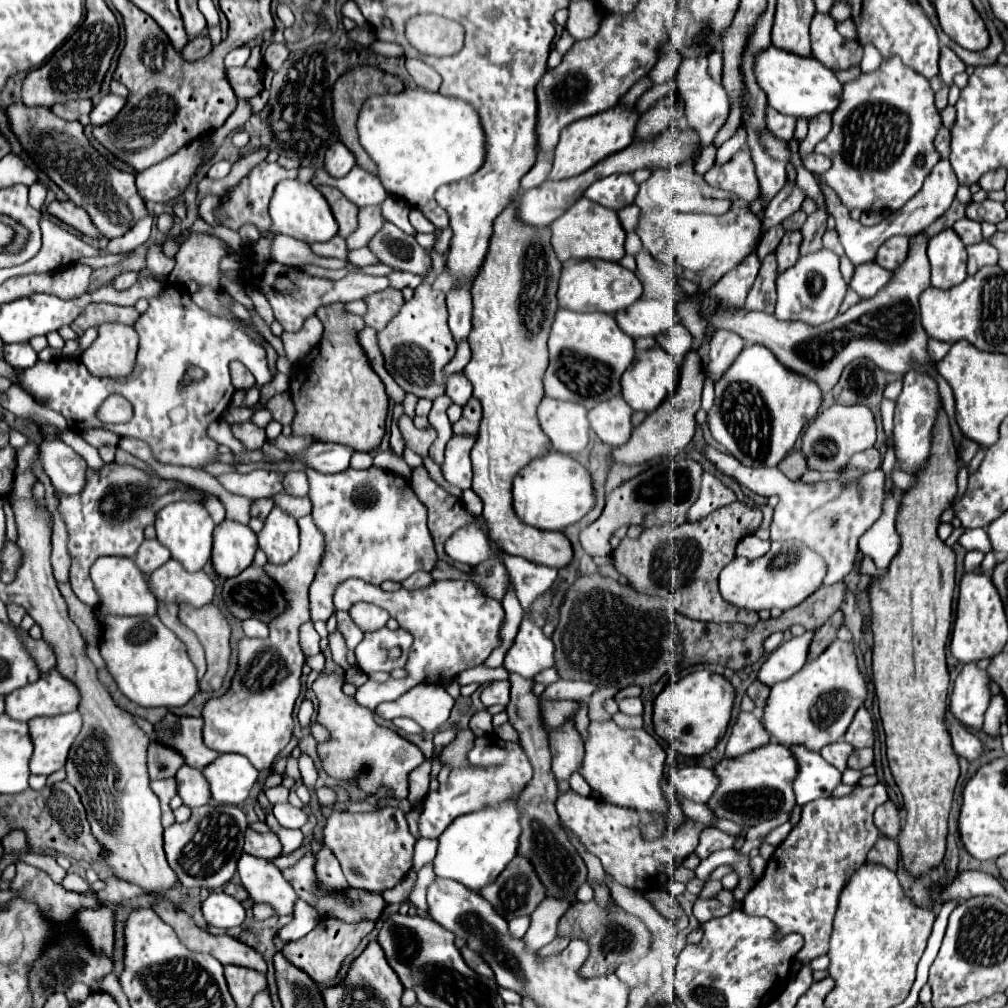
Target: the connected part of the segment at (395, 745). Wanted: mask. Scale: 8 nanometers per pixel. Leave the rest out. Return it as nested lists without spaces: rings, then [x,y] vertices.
[[[322,672],[314,682],[314,692],[320,700],[316,720],[330,732],[330,738],[316,746],[324,772],[336,780],[346,780],[350,786],[358,786],[368,794],[378,786],[388,786],[394,790],[396,800],[404,800],[408,796],[408,774],[426,760],[424,754],[398,732],[376,724],[372,710],[362,708],[352,696],[346,696],[342,684],[344,678],[330,672]]]

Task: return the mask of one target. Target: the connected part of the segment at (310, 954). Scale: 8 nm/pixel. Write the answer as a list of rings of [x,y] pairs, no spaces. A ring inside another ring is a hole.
[[[322,918],[320,924],[302,940],[294,940],[282,946],[282,954],[286,956],[286,960],[290,960],[296,968],[302,968],[302,972],[306,972],[320,988],[332,986],[338,980],[338,970],[344,962],[348,962],[350,958],[354,958],[356,946],[358,942],[374,928],[372,920],[364,920],[358,924],[346,924],[338,918]]]

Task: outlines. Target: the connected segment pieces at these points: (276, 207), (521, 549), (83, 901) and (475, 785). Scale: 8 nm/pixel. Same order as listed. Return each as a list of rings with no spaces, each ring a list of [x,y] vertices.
[[[282,180],[276,186],[274,196],[270,200],[270,216],[274,220],[274,226],[272,226],[274,232],[292,236],[296,240],[304,240],[308,244],[326,242],[338,232],[338,224],[322,192],[314,184],[304,184],[300,180]]]
[[[512,202],[500,216],[494,220],[494,232],[490,238],[486,260],[472,286],[472,332],[468,336],[472,348],[472,360],[464,368],[464,374],[474,386],[474,396],[482,402],[482,422],[478,440],[472,448],[472,466],[474,482],[472,490],[482,498],[484,512],[490,526],[490,536],[494,542],[512,556],[522,556],[530,562],[538,562],[552,568],[564,568],[572,562],[572,544],[564,532],[544,532],[532,526],[526,526],[518,520],[512,510],[512,480],[530,460],[548,452],[548,438],[544,436],[536,408],[544,398],[542,376],[548,366],[548,348],[546,340],[554,314],[558,310],[556,290],[562,262],[558,262],[556,252],[550,244],[550,228],[530,228],[518,220],[518,202]]]
[[[16,862],[16,878],[12,880],[10,890],[20,892],[22,900],[36,902],[42,916],[54,920],[54,926],[58,922],[74,920],[74,912],[82,908],[98,906],[96,898],[88,898],[76,892],[66,892],[60,884],[54,884],[46,872],[32,868],[24,862]]]
[[[496,734],[476,738],[474,748],[468,752],[468,760],[474,768],[452,770],[450,780],[426,796],[424,812],[418,820],[418,834],[422,838],[438,838],[458,816],[482,810],[486,806],[498,808],[502,800],[510,800],[510,796],[516,796],[532,780],[532,766],[520,744],[506,742]]]

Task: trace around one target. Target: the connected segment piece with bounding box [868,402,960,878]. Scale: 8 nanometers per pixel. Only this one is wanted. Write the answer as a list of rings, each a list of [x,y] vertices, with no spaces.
[[[940,402],[940,410],[938,410],[938,416],[936,416],[936,422],[934,422],[934,432],[932,432],[932,446],[930,446],[930,460],[926,464],[926,468],[922,472],[916,472],[914,478],[916,478],[916,486],[912,490],[906,490],[904,496],[902,496],[902,506],[896,514],[896,532],[900,536],[900,550],[898,554],[892,558],[890,566],[888,566],[888,572],[884,576],[878,576],[878,580],[870,586],[868,590],[868,596],[870,596],[870,618],[872,618],[872,636],[874,636],[874,658],[872,658],[872,670],[874,670],[874,686],[876,686],[876,696],[878,696],[878,704],[880,704],[880,718],[882,718],[882,724],[884,724],[884,732],[886,732],[886,756],[888,756],[888,762],[890,762],[890,770],[892,770],[892,776],[902,792],[902,798],[904,798],[904,808],[906,808],[906,824],[902,826],[900,834],[896,836],[896,844],[900,848],[900,858],[902,858],[902,864],[904,864],[904,870],[912,876],[912,878],[922,878],[926,872],[930,872],[932,868],[936,868],[942,858],[944,858],[944,852],[946,852],[946,824],[948,824],[948,816],[950,816],[950,806],[952,806],[952,796],[954,796],[954,788],[956,788],[956,782],[958,782],[958,776],[960,776],[960,766],[958,766],[958,756],[952,748],[952,740],[950,740],[950,734],[948,734],[948,728],[946,728],[946,708],[948,708],[948,686],[950,686],[950,674],[948,674],[948,666],[946,666],[946,642],[948,642],[948,632],[950,632],[950,624],[952,624],[952,612],[950,612],[950,606],[952,606],[952,594],[954,594],[954,552],[952,548],[948,548],[936,534],[938,530],[938,518],[940,514],[946,510],[946,506],[952,502],[952,496],[958,492],[956,488],[956,476],[958,476],[958,452],[956,452],[956,446],[954,446],[954,440],[952,440],[952,432],[950,432],[950,422],[948,422],[948,414],[944,412],[942,408],[942,402]]]

